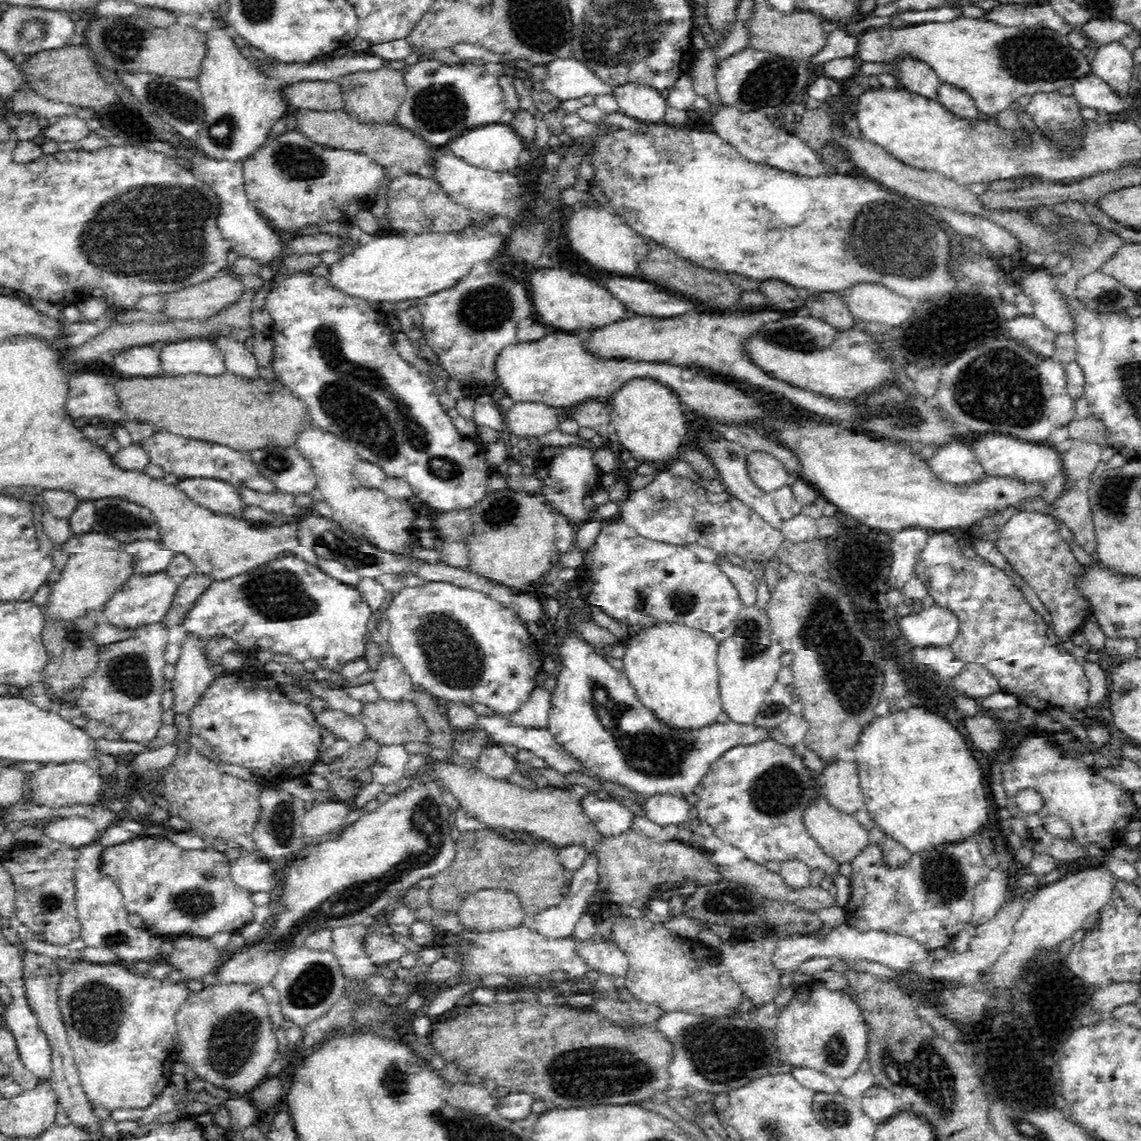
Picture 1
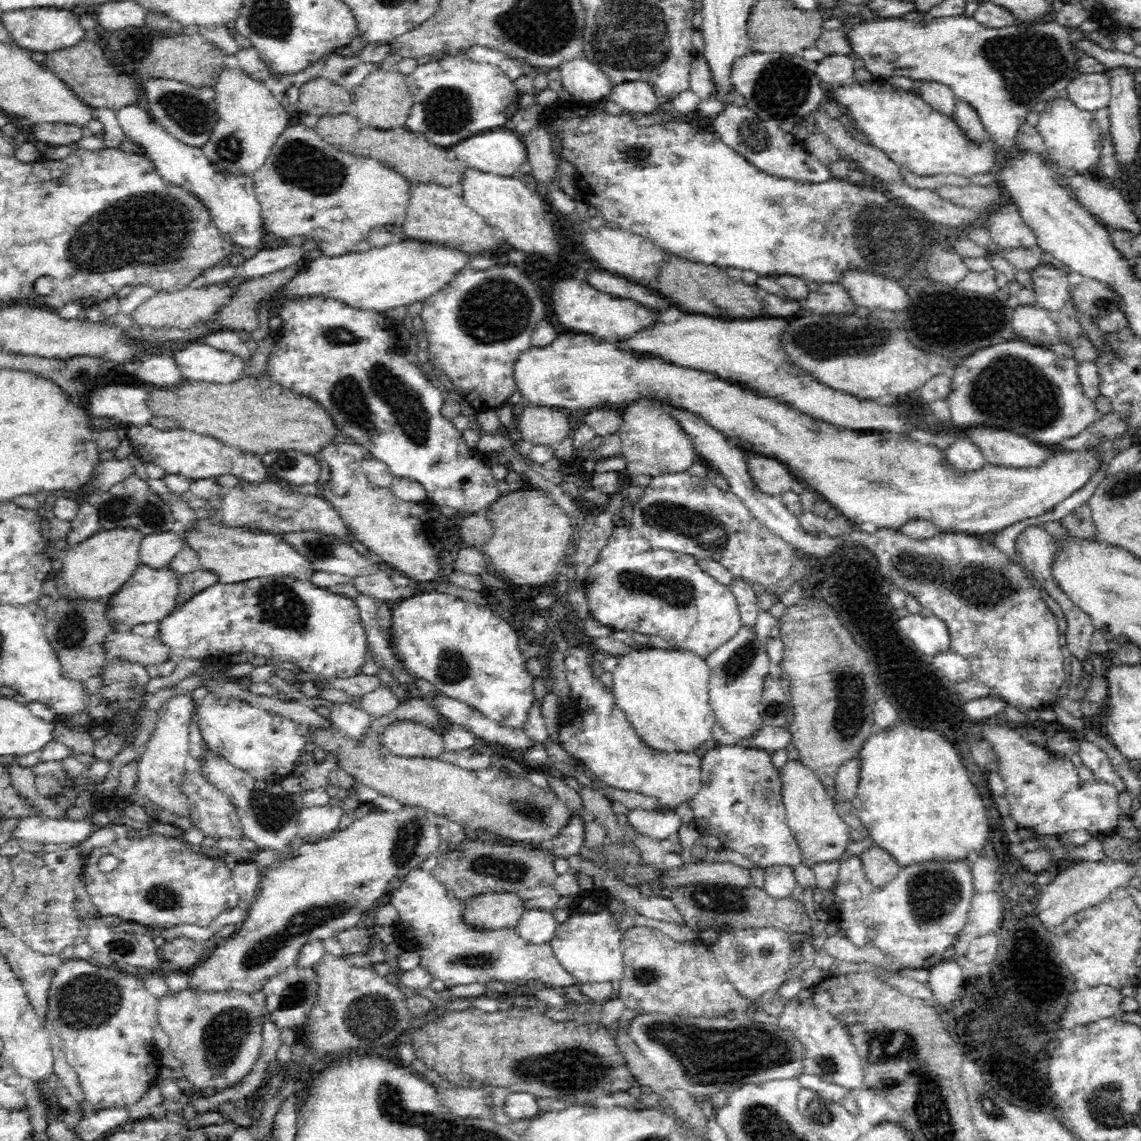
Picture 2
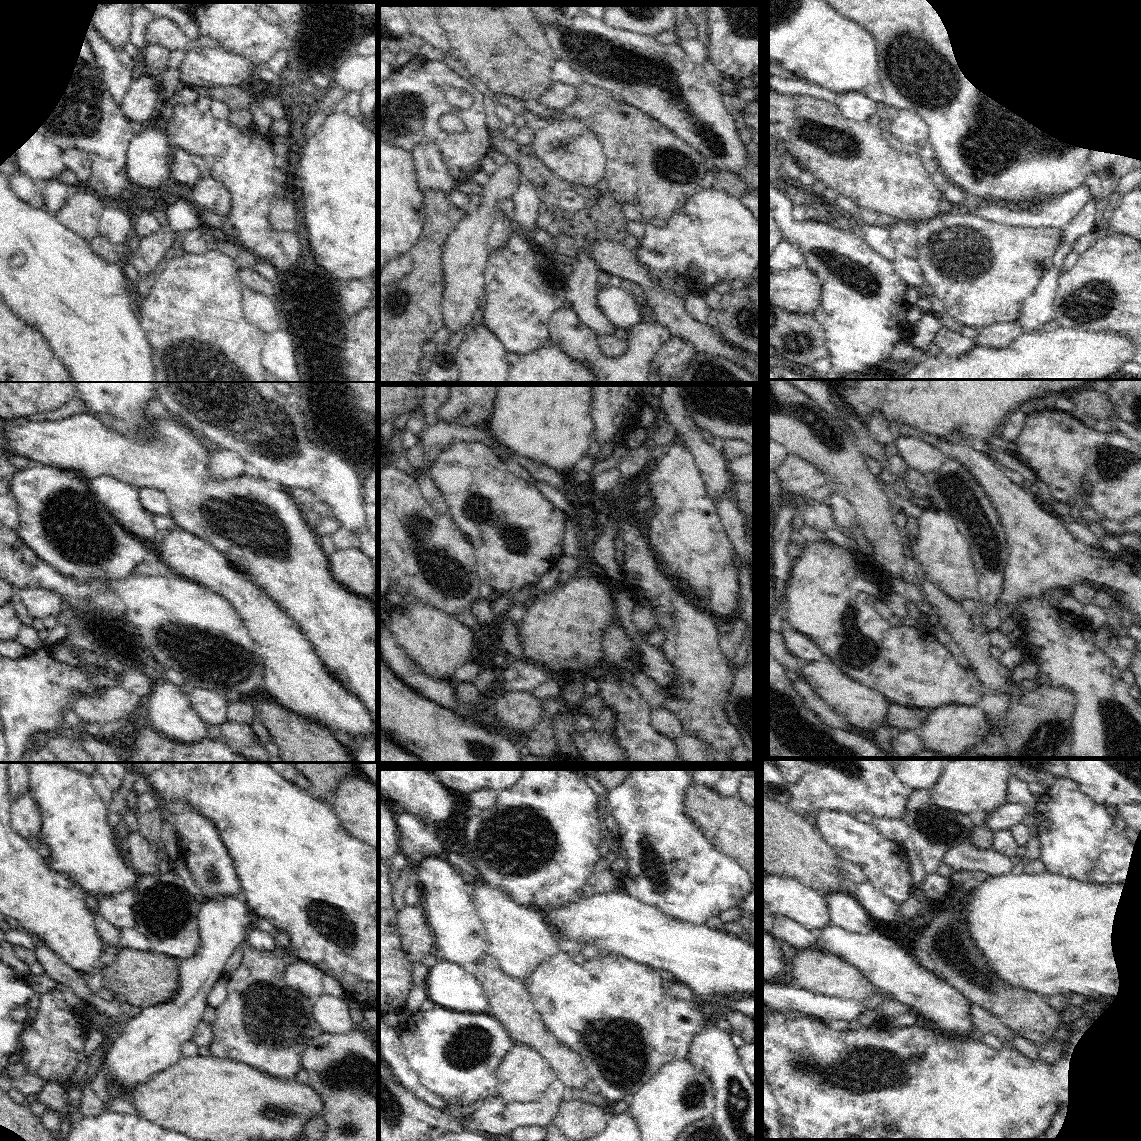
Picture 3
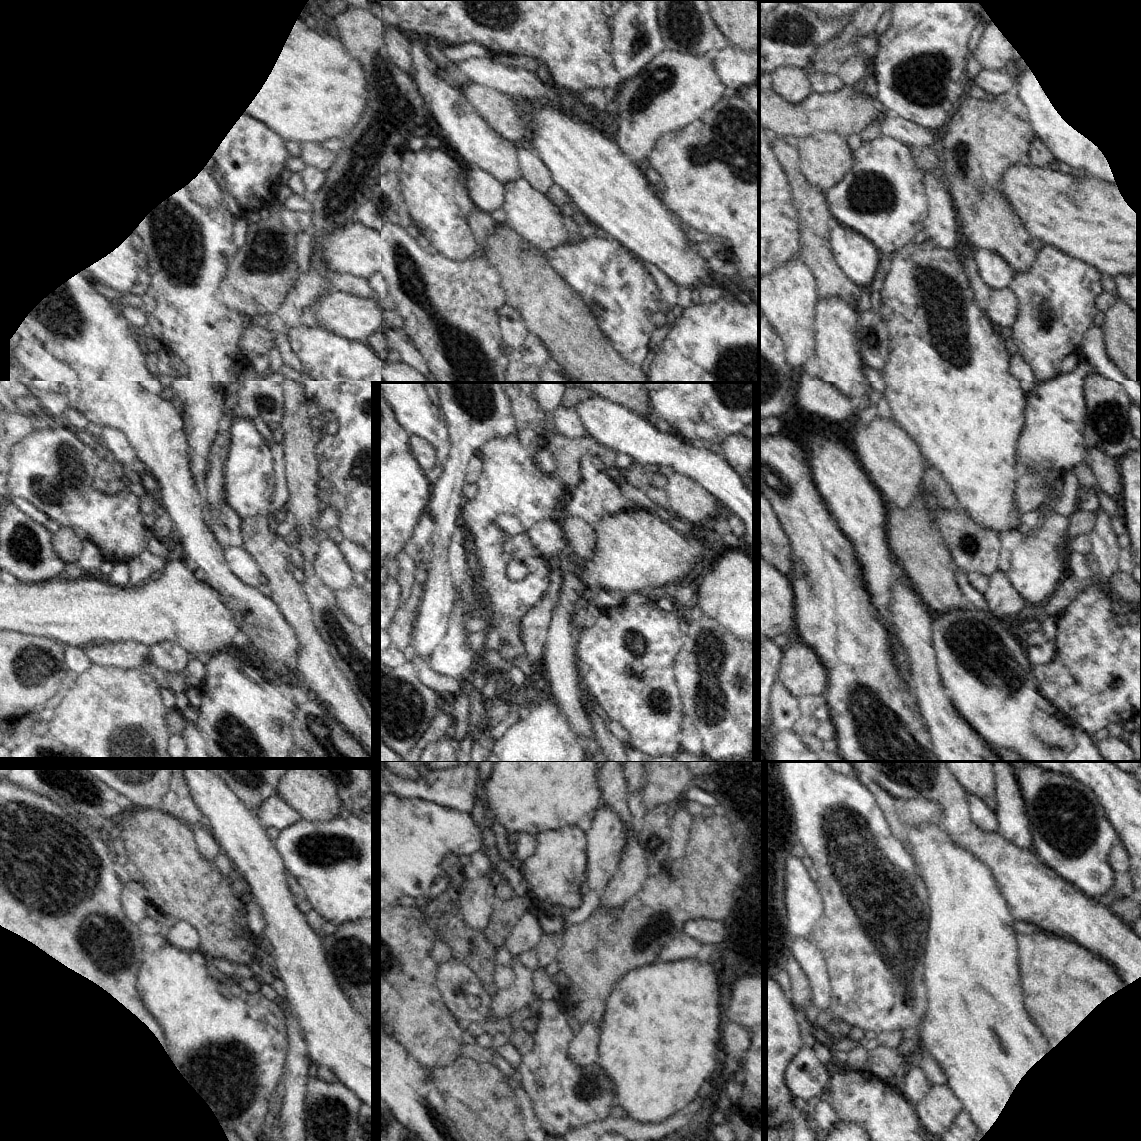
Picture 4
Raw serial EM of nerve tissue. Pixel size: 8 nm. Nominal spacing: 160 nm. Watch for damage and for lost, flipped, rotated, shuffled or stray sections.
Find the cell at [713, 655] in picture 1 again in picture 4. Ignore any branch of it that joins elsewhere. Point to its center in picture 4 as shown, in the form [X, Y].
[547, 776]

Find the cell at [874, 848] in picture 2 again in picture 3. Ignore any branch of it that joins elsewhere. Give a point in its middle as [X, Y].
[431, 174]

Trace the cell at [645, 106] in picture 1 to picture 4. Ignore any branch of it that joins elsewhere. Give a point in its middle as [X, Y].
[1004, 311]

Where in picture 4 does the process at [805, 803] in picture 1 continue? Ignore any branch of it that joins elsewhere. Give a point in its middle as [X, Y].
[554, 871]

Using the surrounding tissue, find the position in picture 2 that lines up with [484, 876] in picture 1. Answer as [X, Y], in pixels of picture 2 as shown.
[477, 875]

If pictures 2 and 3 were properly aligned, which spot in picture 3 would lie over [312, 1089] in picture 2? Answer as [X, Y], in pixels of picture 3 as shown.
[1041, 217]

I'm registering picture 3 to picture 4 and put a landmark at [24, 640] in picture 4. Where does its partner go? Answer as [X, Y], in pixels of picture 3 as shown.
[1104, 312]

